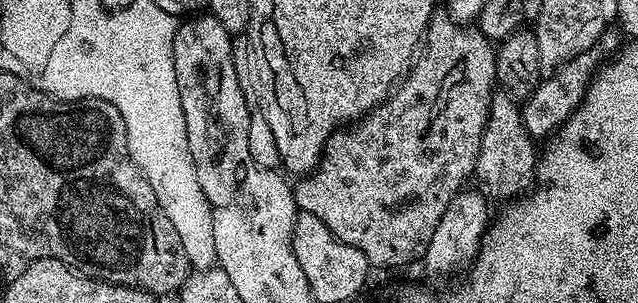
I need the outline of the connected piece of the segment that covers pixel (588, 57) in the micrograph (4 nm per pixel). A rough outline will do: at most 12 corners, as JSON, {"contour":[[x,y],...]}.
{"contour":[[604,34],[543,76],[521,106],[531,138],[557,134],[577,111],[600,62]]}

